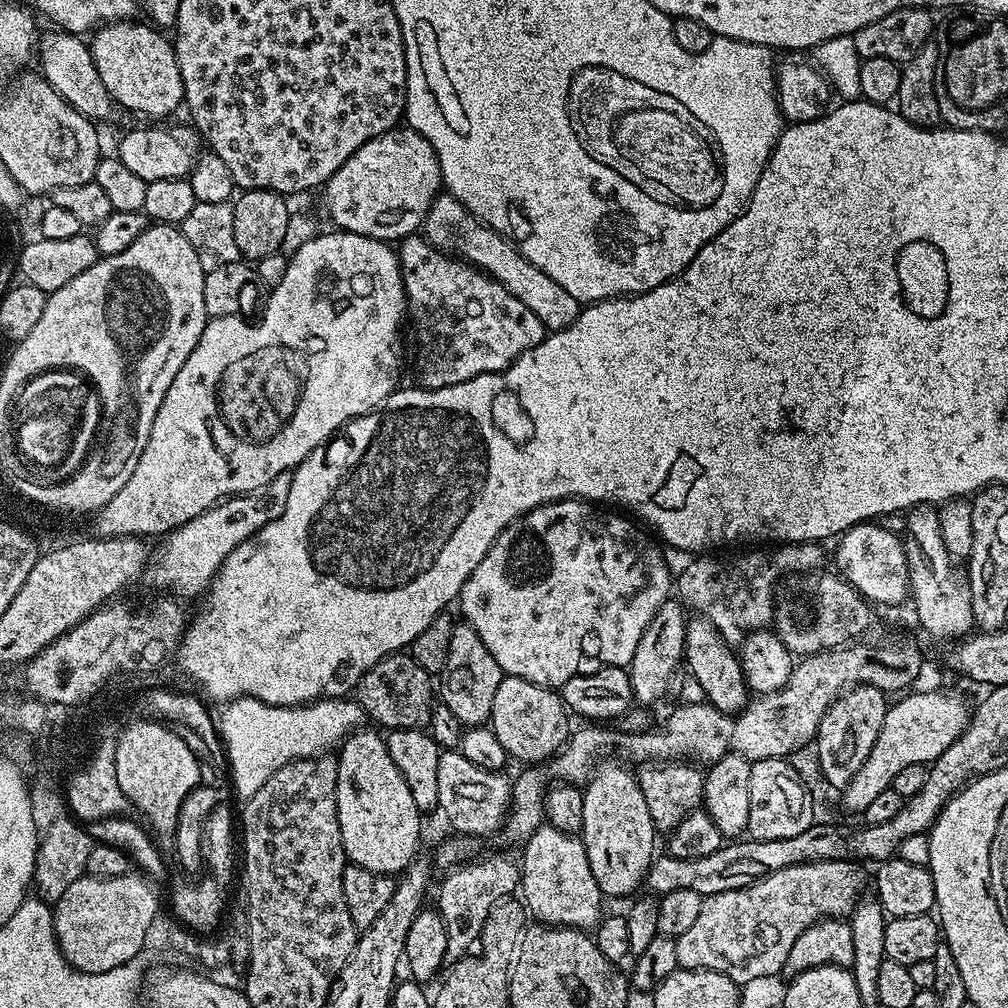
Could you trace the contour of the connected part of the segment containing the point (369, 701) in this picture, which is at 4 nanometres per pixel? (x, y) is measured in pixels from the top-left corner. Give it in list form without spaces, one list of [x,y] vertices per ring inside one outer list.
[[[403,651],[384,656],[360,679],[354,689],[355,699],[364,708],[365,717],[385,724],[385,729],[393,728],[424,728],[432,713],[434,703],[434,680],[410,654]]]

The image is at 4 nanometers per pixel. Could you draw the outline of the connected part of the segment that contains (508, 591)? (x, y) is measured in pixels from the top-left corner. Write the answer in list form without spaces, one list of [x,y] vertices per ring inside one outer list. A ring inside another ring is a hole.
[[[573,498],[571,500],[554,500],[550,504],[532,508],[502,529],[496,541],[490,546],[490,550],[486,550],[482,562],[478,562],[478,566],[474,566],[470,578],[466,578],[458,597],[458,605],[460,604],[460,612],[464,615],[461,617],[474,629],[478,638],[482,638],[486,650],[490,650],[490,654],[494,654],[494,662],[498,662],[498,666],[504,671],[505,676],[517,676],[543,688],[560,690],[570,678],[580,675],[585,667],[584,656],[588,660],[593,660],[593,665],[609,668],[627,669],[628,665],[632,663],[634,650],[638,650],[638,642],[642,642],[642,634],[646,630],[646,626],[650,626],[656,611],[662,607],[665,600],[669,599],[671,592],[668,591],[671,588],[673,591],[674,576],[668,573],[668,564],[664,561],[663,554],[660,553],[661,545],[639,523],[636,525],[631,522],[636,523],[619,511],[605,510],[595,503]]]

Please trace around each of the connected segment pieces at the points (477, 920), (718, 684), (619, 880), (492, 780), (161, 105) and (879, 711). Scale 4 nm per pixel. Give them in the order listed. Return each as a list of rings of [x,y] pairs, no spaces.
[[[480,856],[461,862],[447,873],[448,876],[440,884],[440,897],[435,907],[438,909],[442,922],[446,922],[446,961],[449,965],[457,964],[460,959],[469,955],[477,947],[490,910],[499,900],[507,900],[519,889],[520,866],[508,856]]]
[[[693,615],[686,626],[686,646],[684,647],[683,663],[690,676],[697,680],[704,691],[704,699],[723,712],[743,712],[750,699],[750,689],[744,671],[740,665],[739,655],[733,645],[727,644],[714,630],[714,626],[705,616]]]
[[[610,762],[597,763],[583,785],[580,832],[586,846],[586,858],[590,858],[590,870],[594,870],[594,882],[598,882],[601,893],[605,897],[631,897],[631,892],[645,883],[648,868],[657,855],[658,833],[646,807],[646,798],[642,798],[637,773],[623,763],[606,763]]]
[[[459,750],[441,751],[438,758],[438,808],[444,811],[444,816],[457,828],[457,833],[465,837],[488,836],[492,831],[499,829],[505,823],[512,806],[512,785],[509,777],[504,777],[503,771],[491,772],[482,770],[482,766],[474,766],[470,758],[466,758]]]
[[[121,22],[103,25],[91,33],[90,47],[94,60],[94,70],[98,70],[98,78],[102,78],[102,86],[106,86],[113,101],[132,112],[141,112],[144,116],[168,116],[171,112],[181,111],[184,104],[184,87],[182,74],[178,70],[178,58],[171,39],[168,40],[163,31],[157,30],[151,23]]]
[[[857,684],[843,692],[824,714],[816,731],[814,747],[820,762],[820,772],[830,787],[842,790],[862,770],[862,762],[870,758],[874,742],[878,742],[878,730],[882,730],[882,718],[890,707],[889,697],[882,690],[869,684]]]

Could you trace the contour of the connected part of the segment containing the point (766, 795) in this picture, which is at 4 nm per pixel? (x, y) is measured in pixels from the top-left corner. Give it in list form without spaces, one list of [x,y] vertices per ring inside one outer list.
[[[766,758],[753,760],[750,766],[750,818],[748,819],[747,835],[754,840],[774,840],[776,838],[794,838],[798,834],[810,830],[817,819],[812,809],[812,796],[806,785],[800,781],[796,768],[784,758]]]

